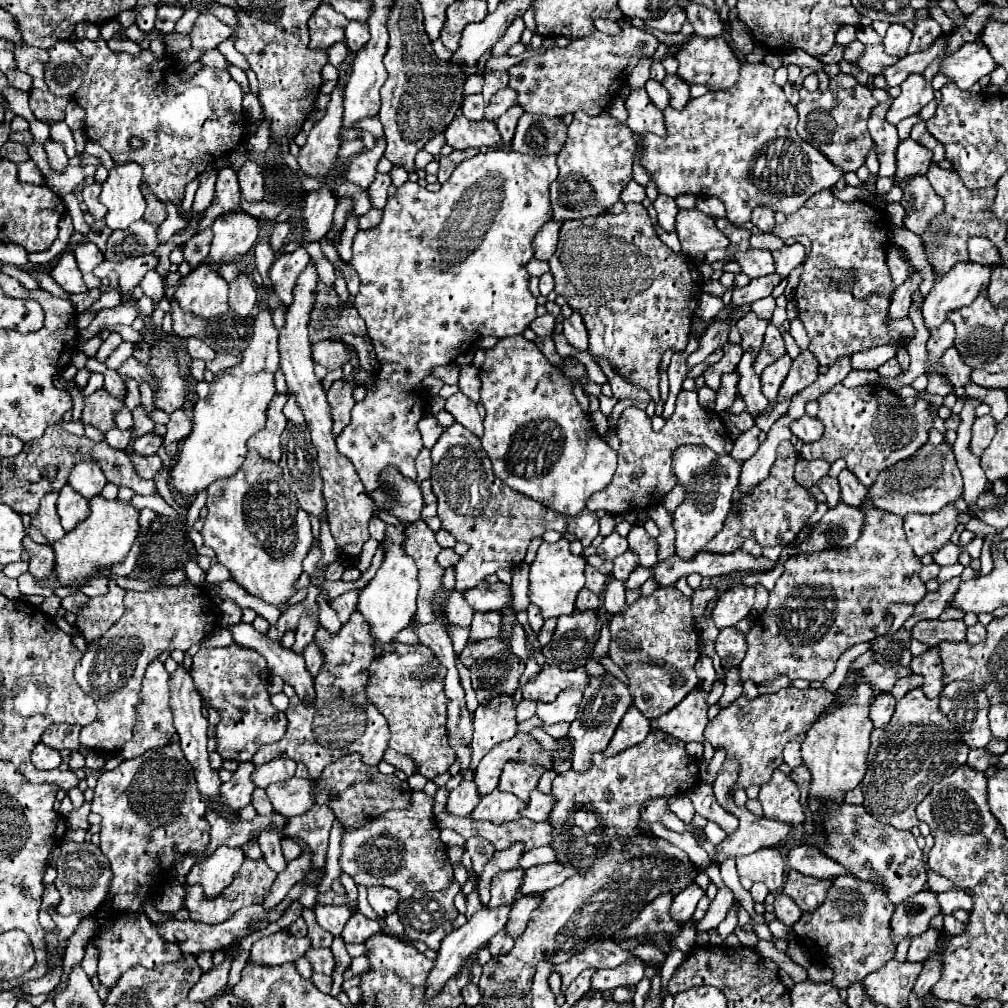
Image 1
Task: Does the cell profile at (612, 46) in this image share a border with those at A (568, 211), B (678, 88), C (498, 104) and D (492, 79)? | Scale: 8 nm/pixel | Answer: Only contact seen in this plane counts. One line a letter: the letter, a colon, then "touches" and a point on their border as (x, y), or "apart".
A: touches (590, 115)
B: apart
C: touches (514, 92)
D: touches (508, 78)

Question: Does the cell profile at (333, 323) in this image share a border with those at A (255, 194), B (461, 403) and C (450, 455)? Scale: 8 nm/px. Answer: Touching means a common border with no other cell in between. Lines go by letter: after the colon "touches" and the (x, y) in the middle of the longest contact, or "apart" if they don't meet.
A: apart
B: apart
C: apart

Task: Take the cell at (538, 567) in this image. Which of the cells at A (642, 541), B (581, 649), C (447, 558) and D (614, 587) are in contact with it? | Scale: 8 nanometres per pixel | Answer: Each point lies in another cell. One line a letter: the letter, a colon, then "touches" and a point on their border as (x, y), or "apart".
A: apart
B: touches (566, 614)
C: apart
D: apart

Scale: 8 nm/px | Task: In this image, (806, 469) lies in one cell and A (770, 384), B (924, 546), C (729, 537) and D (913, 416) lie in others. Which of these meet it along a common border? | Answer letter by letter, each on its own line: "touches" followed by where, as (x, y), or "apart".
A: apart
B: apart
C: touches (795, 479)
D: touches (815, 459)

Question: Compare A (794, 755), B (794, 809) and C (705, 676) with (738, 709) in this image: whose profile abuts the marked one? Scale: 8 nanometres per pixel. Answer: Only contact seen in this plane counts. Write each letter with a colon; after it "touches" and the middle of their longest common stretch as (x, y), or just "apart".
A: touches (785, 745)
B: touches (770, 777)
C: apart

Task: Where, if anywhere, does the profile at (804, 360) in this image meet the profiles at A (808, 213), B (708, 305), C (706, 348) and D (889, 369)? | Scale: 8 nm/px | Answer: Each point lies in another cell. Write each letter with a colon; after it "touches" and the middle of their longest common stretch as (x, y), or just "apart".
A: touches (814, 356)
B: apart
C: apart
D: apart

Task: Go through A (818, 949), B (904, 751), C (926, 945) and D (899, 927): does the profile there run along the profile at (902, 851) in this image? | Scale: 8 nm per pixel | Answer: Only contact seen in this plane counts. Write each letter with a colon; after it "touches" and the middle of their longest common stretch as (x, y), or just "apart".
A: touches (876, 880)
B: touches (882, 821)
C: apart
D: touches (909, 897)

